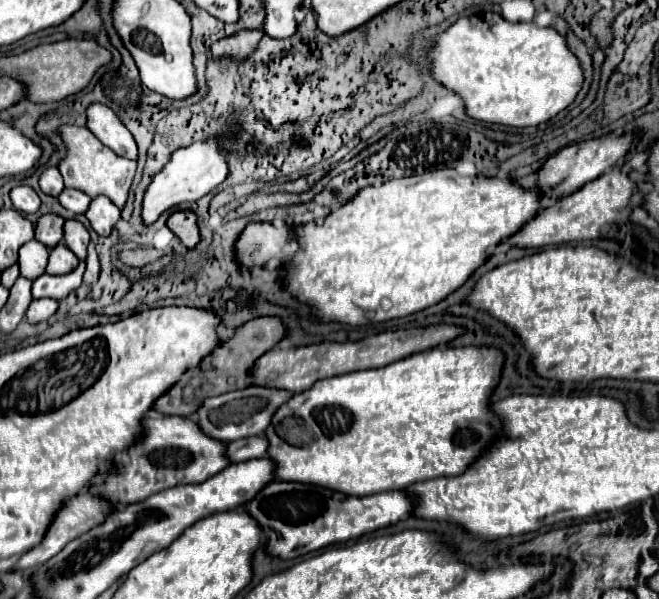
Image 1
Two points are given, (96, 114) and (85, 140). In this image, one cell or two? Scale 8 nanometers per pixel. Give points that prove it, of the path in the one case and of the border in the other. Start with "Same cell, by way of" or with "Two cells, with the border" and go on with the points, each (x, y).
Two cells, with the border (86, 126), (111, 151), (114, 151), (121, 157), (137, 161)

